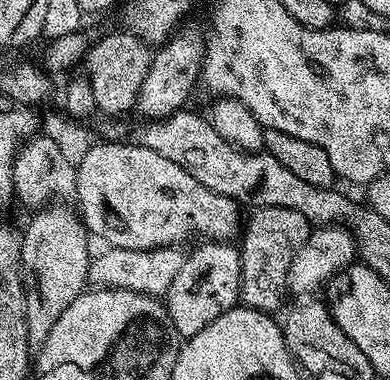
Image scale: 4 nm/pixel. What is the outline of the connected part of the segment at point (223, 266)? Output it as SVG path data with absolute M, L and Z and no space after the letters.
M207 240L196 246L199 247L192 254L184 257L181 272L173 276L173 284L165 295L165 305L173 320L173 328L177 328L183 340L197 336L201 328L213 324L217 316L229 312L240 301L241 260L238 245L227 240Z

